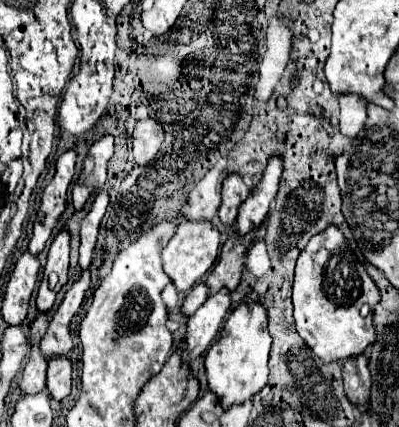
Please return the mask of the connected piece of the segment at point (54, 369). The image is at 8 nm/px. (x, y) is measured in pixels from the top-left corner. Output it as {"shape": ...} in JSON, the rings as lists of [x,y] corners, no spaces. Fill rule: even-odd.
{"shape":[[[53,357],[47,367],[47,391],[51,399],[63,401],[71,393],[71,361],[69,357]]]}

